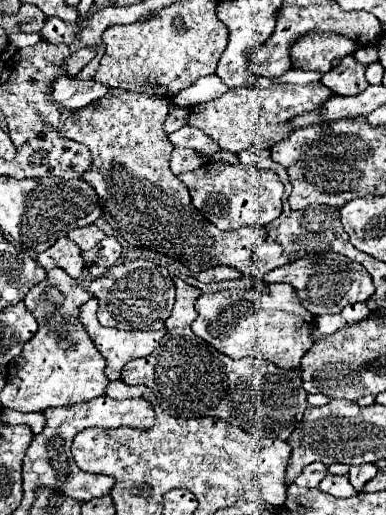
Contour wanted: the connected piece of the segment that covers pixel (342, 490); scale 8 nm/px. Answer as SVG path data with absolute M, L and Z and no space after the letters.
M327 475L327 479L323 479L323 483L319 483L319 489L333 495L333 497L353 497L353 495L357 495L357 491L349 483L347 475Z

